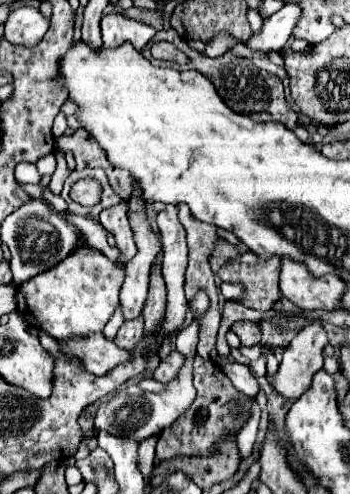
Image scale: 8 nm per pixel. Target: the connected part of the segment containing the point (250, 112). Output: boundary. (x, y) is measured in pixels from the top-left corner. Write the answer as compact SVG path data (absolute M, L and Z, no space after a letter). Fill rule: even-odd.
M172 28L168 30L158 31L155 36L152 38L150 43L142 51L143 56L153 63L153 57L151 55L151 45L158 41L168 41L173 43L180 51L186 54L190 59L190 64L187 66L189 70L198 70L200 74L204 74L212 84L214 88L218 90L220 98L238 114L244 114L252 120L258 120L258 122L266 122L266 120L278 120L282 124L286 124L292 132L298 134L298 138L304 142L308 140L308 130L306 128L300 128L298 126L298 114L290 108L290 104L286 102L284 98L284 86L280 82L278 76L272 76L268 74L266 70L260 70L256 68L250 60L246 58L240 58L232 52L226 52L218 58L208 58L206 54L198 52L196 50L190 50L190 47L187 44L187 41L183 38L180 38L179 34ZM194 58L194 60L192 60Z

